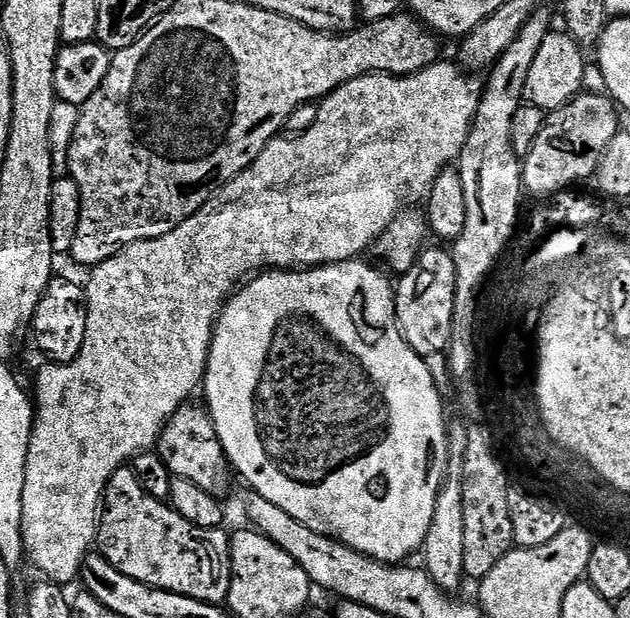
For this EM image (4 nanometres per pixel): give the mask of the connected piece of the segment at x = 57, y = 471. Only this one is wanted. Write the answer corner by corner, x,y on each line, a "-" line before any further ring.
454,61
433,63
414,75
356,77
356,81
340,85
331,95
321,100
318,119
307,131
286,137
290,139
279,137
270,140
270,144
260,153
260,157
256,157
256,161
252,161
252,165
248,165
248,169
244,169
232,181
224,184
201,209
192,213
192,217
176,225
172,233
164,233
164,237
136,241
120,249
112,257
108,257
108,261
104,261
89,272
90,280
85,280
84,283
88,313
88,329
84,333
84,345
72,361
47,362
46,367
39,369
34,391
32,389
34,427
31,429
25,470
22,531
25,558
42,574
39,576
62,585
67,585
66,583
72,582
73,579
75,582
81,576
82,562
91,554
98,537
98,524
104,506
106,486
112,473
127,466
135,455
151,450
162,436
162,428
167,421
189,400
186,398
197,387
199,390
203,386
206,378
206,362
210,356
210,342
214,340
214,327
218,323
218,315
239,284
247,277
267,269
325,267
328,263
343,263
349,259
365,256
365,251
369,252
373,248
374,242
380,238
384,229
388,229
388,225
392,225
394,218
409,204
406,202
409,199
425,200
434,187
438,174
445,167
451,166
461,155
468,141
468,133
474,124
476,109
482,100
483,86
481,78
471,77

